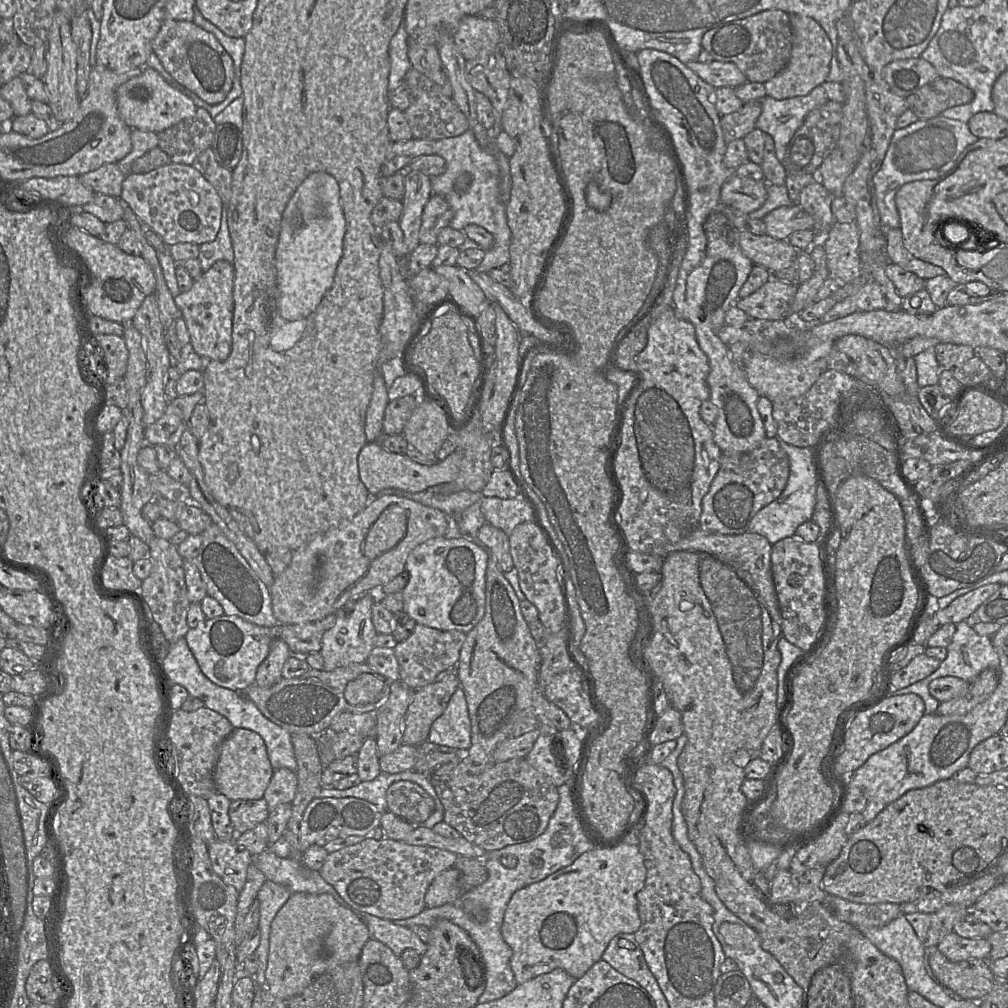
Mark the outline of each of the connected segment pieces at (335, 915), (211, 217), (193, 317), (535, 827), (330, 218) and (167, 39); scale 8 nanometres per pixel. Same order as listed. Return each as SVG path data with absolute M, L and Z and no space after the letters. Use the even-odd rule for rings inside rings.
M293 893L279 909L271 924L265 971L266 988L274 997L286 1001L300 994L319 975L341 964L358 961L364 945L370 938L368 927L359 914L338 902L331 894Z
M173 163L150 172L131 172L122 183L121 200L142 223L150 226L166 246L189 242L203 244L215 240L222 214L222 199L205 177L192 165Z
M226 260L216 261L199 279L194 279L191 289L174 298L190 335L194 351L205 361L224 361L232 348L232 322L234 267Z
M525 758L494 763L478 775L464 772L462 761L452 761L436 767L429 776L444 808L443 821L471 844L485 851L499 850L540 836L546 830L559 802L558 787L551 779L533 768Z
M326 172L310 174L298 187L285 210L275 252L278 308L284 319L302 320L317 309L333 285L343 253L345 232L346 221L337 180Z
M165 18L152 42L152 49L165 70L178 83L208 104L221 103L230 92L234 79L231 56L212 33L197 26L193 21Z

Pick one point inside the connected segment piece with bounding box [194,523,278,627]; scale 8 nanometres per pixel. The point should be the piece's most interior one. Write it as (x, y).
(229, 579)

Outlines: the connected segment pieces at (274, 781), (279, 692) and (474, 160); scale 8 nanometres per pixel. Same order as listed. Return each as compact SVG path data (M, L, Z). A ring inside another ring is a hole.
M288 768L275 770L263 797L267 802L269 812L279 804L292 804L297 786L297 774L295 772Z
M367 662L352 663L332 671L310 669L297 678L281 678L276 684L268 688L259 687L254 683L240 693L250 699L267 719L287 730L290 734L303 733L317 737L329 728L331 721L338 714L344 712L363 714L377 711L387 701L389 696L383 696L382 690L371 703L351 705L347 702L344 696L346 685L365 673L385 681L385 677Z
M467 130L459 136L437 140L435 154L445 160L446 170L439 176L431 177L431 191L432 195L443 196L453 209L454 217L449 227L463 231L466 226L475 224L494 237L494 246L489 250L484 250L484 259L475 271L488 273L492 269L510 263L511 230L507 223L507 205L501 200L499 169L492 153L481 148L474 133ZM461 174L469 174L471 184L465 192L456 192L454 190L455 181Z

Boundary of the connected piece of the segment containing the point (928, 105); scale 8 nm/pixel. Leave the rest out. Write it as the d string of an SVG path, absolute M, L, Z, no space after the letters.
M941 77L906 98L908 109L919 120L936 118L947 109L968 104L973 99L974 92L970 88L953 79Z

